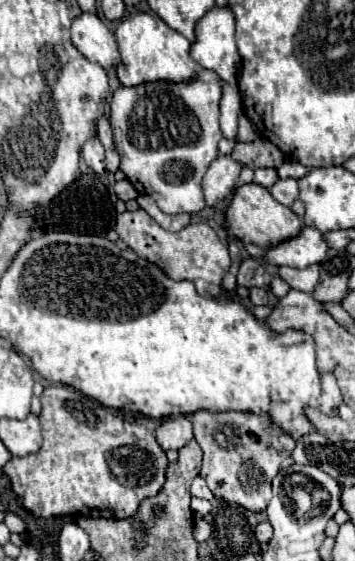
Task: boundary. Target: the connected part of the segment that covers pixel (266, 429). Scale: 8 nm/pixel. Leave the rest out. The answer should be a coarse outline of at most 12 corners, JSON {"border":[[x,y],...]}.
{"border":[[196,411],[214,497],[266,511],[296,441],[264,413]]}

